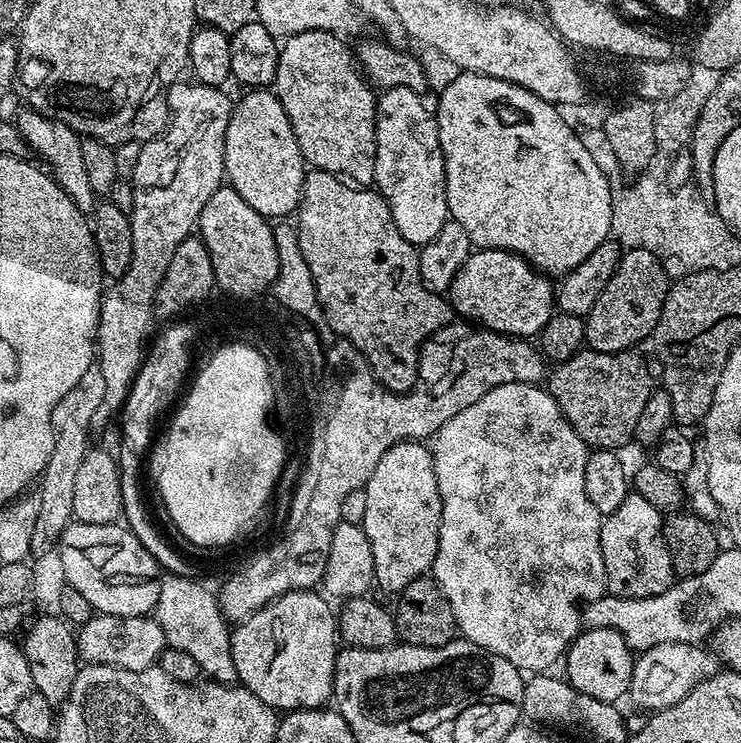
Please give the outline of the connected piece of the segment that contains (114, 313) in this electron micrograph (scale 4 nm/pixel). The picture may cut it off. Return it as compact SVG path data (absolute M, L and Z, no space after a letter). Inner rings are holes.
M177 82L168 90L168 126L154 140L145 140L135 153L130 183L134 190L134 206L130 213L132 233L134 234L134 254L130 258L130 266L120 280L111 285L112 289L103 293L100 302L100 325L96 328L94 360L106 380L105 401L127 401L132 381L140 373L140 365L144 362L146 345L152 332L152 320L156 310L156 291L166 274L166 266L170 266L170 258L174 258L174 250L187 236L193 235L197 227L202 206L210 202L210 194L214 194L225 183L224 147L226 146L226 126L232 117L233 97L224 93L220 86L191 82Z

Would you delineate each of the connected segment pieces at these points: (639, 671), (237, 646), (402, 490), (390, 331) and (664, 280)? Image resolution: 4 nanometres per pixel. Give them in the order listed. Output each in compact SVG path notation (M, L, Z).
M666 642L639 653L632 666L627 699L633 700L640 707L637 709L648 714L674 706L674 702L682 702L682 698L686 698L686 694L690 694L694 686L706 682L706 678L716 675L718 671L715 651L705 648L700 644Z
M316 590L287 592L279 596L277 600L271 600L267 606L262 610L258 610L250 618L239 621L239 623L231 629L230 653L233 654L234 667L237 670L237 681L239 681L243 687L251 690L267 708L273 710L281 710L280 708L284 708L283 711L289 713L295 712L298 708L322 708L333 699L332 683L334 682L334 674L336 673L336 654L338 651L338 616L334 608L332 612L332 608L327 602L329 603L329 601Z
M414 440L391 444L386 454L382 454L378 466L374 466L374 474L370 474L363 490L366 494L366 518L362 527L366 530L366 538L370 538L370 550L374 550L376 584L387 592L398 594L419 576L428 576L438 554L442 498L438 494L438 478L434 478L431 447Z
M326 170L305 171L299 216L302 258L306 258L306 266L310 266L328 327L337 337L349 340L365 356L372 373L384 387L401 394L411 392L418 379L420 347L438 329L446 327L454 316L451 303L422 282L417 245L406 242L406 238L398 234L390 206L379 192L368 186L357 186Z
M629 248L620 257L616 273L606 282L606 290L598 294L594 306L588 312L584 322L584 339L587 347L594 352L621 352L646 338L654 326L658 326L658 318L662 314L664 299L668 297L670 279L664 273L661 257L655 256L650 250Z

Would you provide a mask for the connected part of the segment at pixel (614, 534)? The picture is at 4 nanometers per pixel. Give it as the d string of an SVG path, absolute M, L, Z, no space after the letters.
M629 491L627 498L600 522L602 562L606 566L604 583L613 596L626 598L654 598L662 594L674 582L670 554L664 541L664 516L650 506L642 494Z

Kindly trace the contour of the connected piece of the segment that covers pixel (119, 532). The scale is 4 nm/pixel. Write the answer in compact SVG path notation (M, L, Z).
M72 522L61 534L58 554L64 563L63 579L86 598L101 616L147 616L158 602L161 569L142 542L123 523Z

